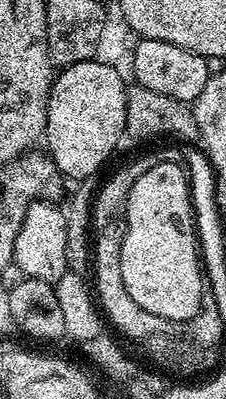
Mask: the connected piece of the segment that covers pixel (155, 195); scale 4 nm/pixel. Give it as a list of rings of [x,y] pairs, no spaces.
[[[160,160],[158,165],[152,166],[136,180],[124,203],[124,209],[126,224],[124,223],[120,246],[120,274],[124,278],[124,287],[128,289],[128,294],[132,294],[132,299],[139,306],[144,306],[144,310],[160,314],[160,318],[171,322],[193,321],[201,312],[204,303],[204,274],[202,278],[203,261],[200,259],[199,237],[195,231],[194,207],[191,204],[187,169],[181,163]]]

